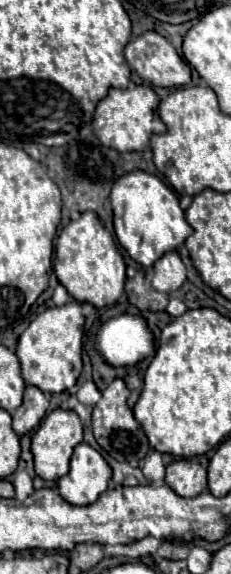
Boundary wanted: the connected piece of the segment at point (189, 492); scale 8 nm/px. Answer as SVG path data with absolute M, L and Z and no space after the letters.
M174 460L166 466L166 484L178 496L198 496L206 490L206 470L194 460Z

